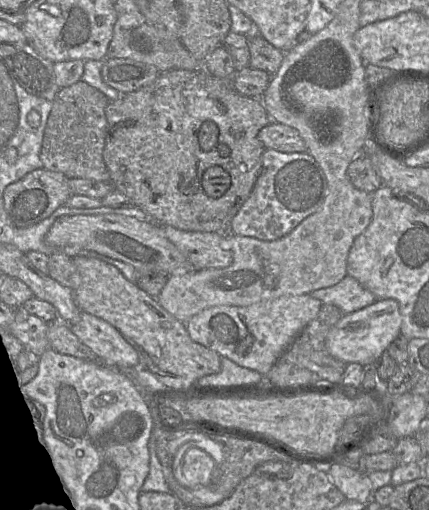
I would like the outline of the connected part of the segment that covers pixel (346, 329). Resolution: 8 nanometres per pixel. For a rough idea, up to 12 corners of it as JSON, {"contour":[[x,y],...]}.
{"contour":[[396,300],[343,315],[326,349],[346,364],[372,364],[401,336]]}

